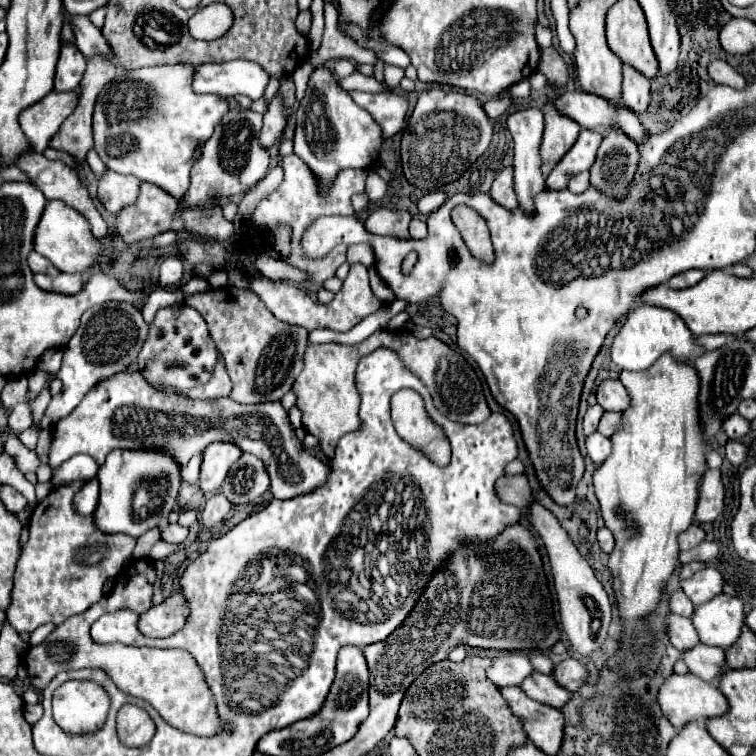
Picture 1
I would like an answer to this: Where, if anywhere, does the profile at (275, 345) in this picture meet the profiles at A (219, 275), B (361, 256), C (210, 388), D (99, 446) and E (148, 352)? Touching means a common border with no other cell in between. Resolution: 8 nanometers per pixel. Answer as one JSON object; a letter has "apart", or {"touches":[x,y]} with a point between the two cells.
{"A":{"touches":[219,287]},"B":"apart","C":{"touches":[227,374]},"D":{"touches":[251,404]},"E":{"touches":[206,325]}}

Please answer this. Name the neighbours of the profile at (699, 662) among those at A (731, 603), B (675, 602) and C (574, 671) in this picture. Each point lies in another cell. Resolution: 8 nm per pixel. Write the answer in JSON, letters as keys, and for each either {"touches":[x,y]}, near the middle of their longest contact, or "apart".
{"A":{"touches":[712,645]},"B":"apart","C":"apart"}

